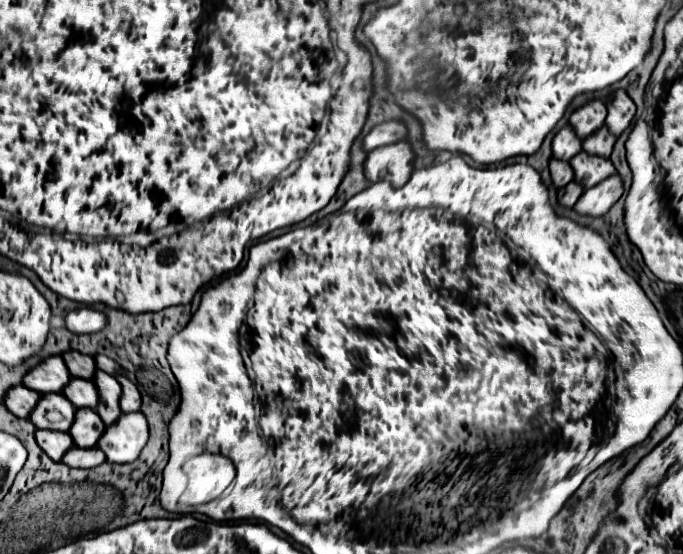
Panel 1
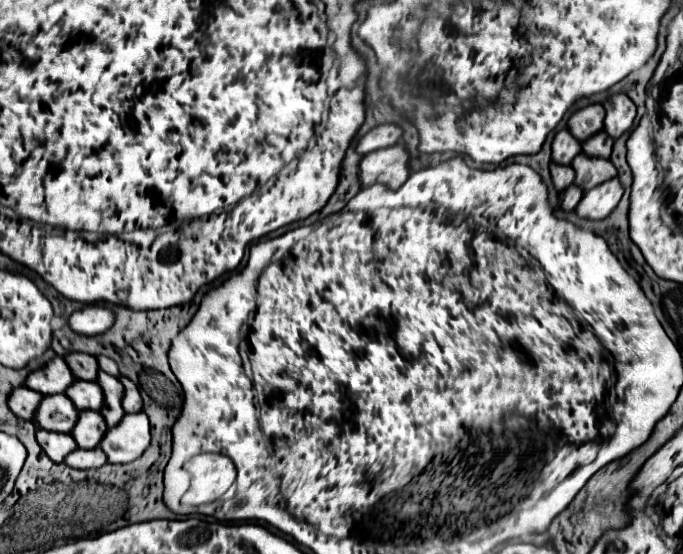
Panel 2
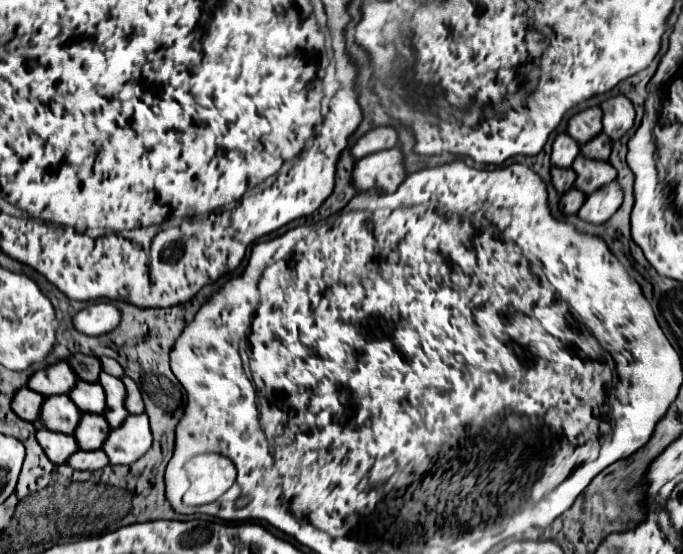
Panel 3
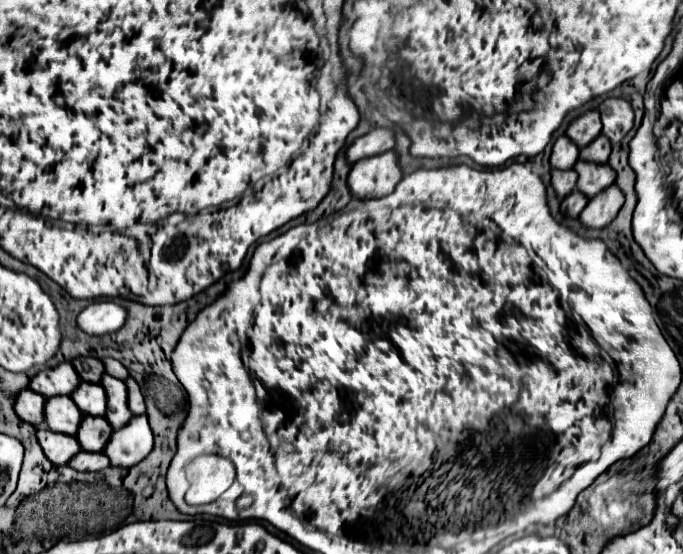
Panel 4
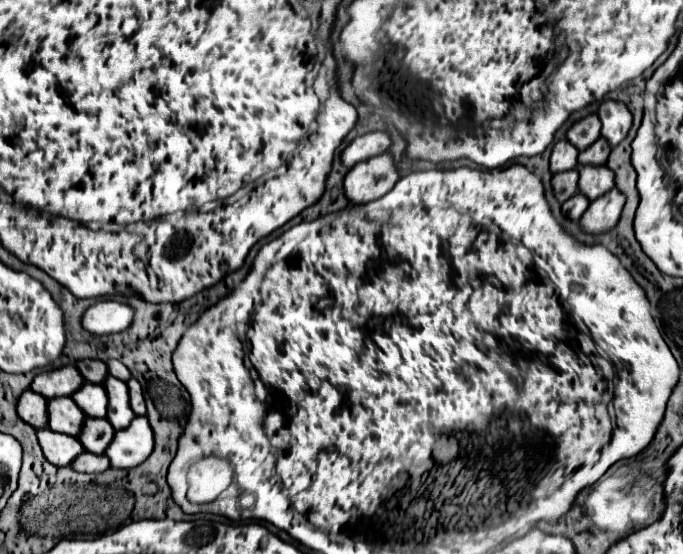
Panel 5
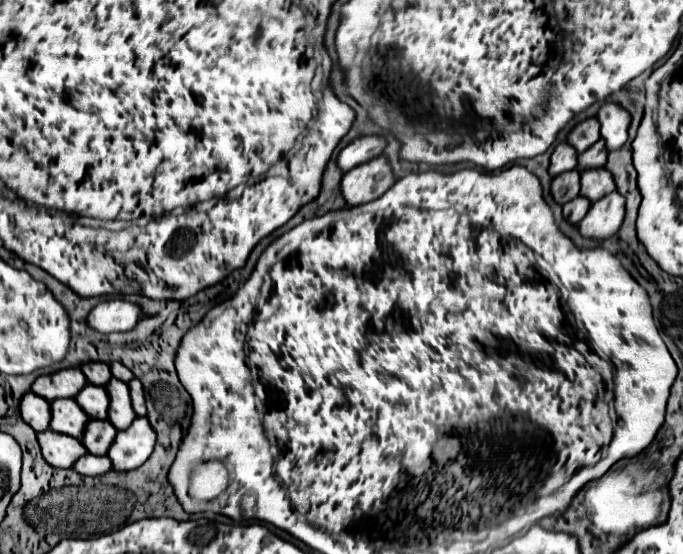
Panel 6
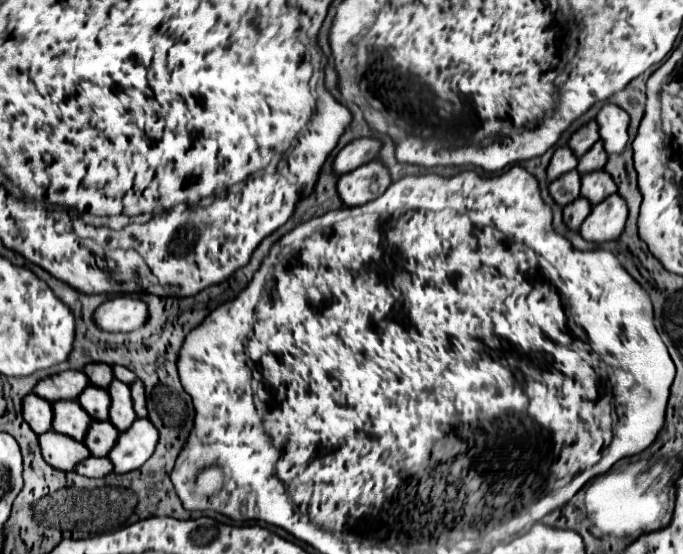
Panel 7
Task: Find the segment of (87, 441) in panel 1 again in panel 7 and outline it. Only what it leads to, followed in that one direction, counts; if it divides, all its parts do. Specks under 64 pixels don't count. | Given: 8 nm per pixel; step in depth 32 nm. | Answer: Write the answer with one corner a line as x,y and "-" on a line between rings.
92,422
92,428
88,430
88,440
84,444
92,452
92,456
108,456
114,448
120,432
110,422

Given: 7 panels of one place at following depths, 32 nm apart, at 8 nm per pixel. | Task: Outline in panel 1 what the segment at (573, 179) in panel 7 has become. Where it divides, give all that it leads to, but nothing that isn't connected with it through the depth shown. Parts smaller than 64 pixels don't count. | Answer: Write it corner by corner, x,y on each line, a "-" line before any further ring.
550,160
550,174
552,174
552,182
556,188
564,188
574,180
574,172
570,164
564,164
560,160

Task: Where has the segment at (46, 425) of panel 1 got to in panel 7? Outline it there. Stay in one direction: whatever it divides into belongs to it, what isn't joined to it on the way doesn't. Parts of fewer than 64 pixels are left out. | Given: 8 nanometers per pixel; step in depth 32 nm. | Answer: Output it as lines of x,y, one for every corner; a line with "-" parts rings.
60,400
60,404
54,404
54,422
52,430
66,434
78,442
84,442
88,428
92,424
92,418
86,414
86,410
76,400

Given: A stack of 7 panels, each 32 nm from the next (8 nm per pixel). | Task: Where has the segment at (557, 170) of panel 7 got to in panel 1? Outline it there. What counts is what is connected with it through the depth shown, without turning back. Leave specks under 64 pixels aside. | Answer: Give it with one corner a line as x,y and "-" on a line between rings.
564,126
552,142
552,156
562,162
570,162
578,152
582,152
582,140
572,132
570,126

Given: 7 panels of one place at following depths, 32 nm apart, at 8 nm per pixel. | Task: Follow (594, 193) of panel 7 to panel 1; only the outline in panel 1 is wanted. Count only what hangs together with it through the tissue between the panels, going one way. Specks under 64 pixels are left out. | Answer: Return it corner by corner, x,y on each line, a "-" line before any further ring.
586,152
576,154
570,160
570,166
574,168
574,182
582,184
584,188
592,188
598,182
602,182
602,180
616,174
616,168
608,158
588,156

